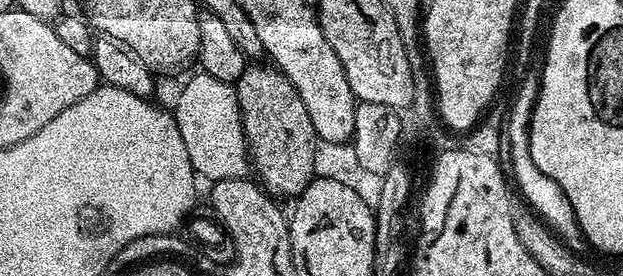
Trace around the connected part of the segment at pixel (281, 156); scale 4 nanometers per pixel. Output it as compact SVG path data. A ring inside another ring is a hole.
M250 63L235 85L245 145L249 147L251 168L261 187L274 198L296 198L315 179L318 138L315 126L311 126L311 117L307 115L307 106L303 106L303 98L299 98L299 90L295 90L280 68L266 64Z

